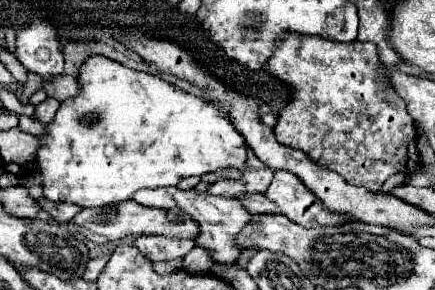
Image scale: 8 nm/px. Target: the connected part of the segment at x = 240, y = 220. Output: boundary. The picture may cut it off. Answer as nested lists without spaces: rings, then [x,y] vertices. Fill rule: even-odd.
[[[165,187],[165,189],[141,189],[137,191],[137,195],[133,195],[133,201],[137,201],[139,205],[145,207],[155,207],[155,209],[163,209],[167,211],[167,215],[177,221],[177,219],[193,219],[199,223],[199,233],[197,233],[197,247],[203,247],[205,251],[209,251],[213,263],[225,263],[225,265],[235,265],[239,255],[241,255],[241,247],[237,247],[235,239],[239,235],[239,231],[245,227],[245,223],[249,223],[249,219],[253,219],[253,213],[249,213],[239,199],[233,197],[217,197],[217,195],[209,195],[209,193],[199,193],[195,189],[187,189],[181,191],[177,187]]]

